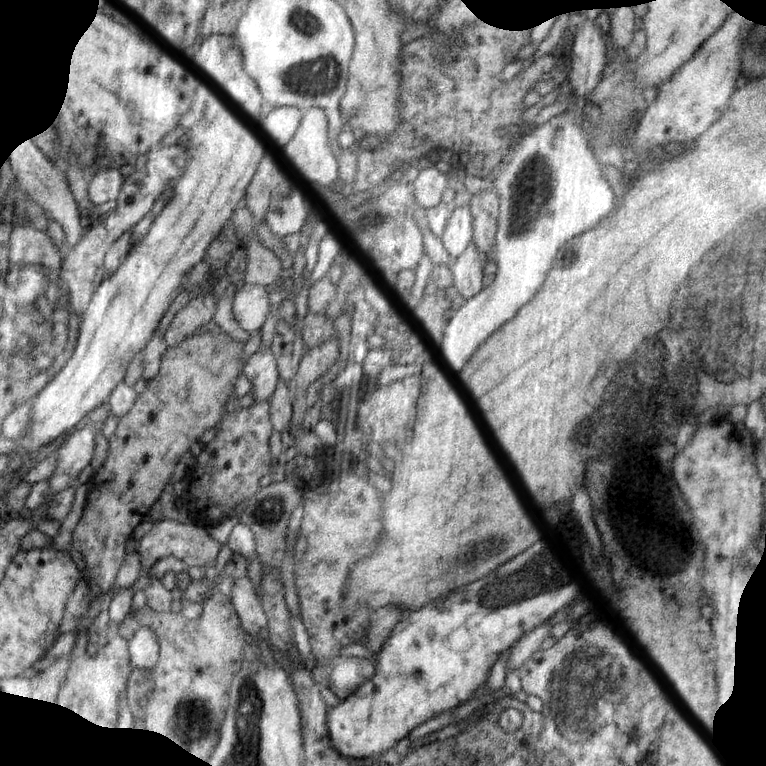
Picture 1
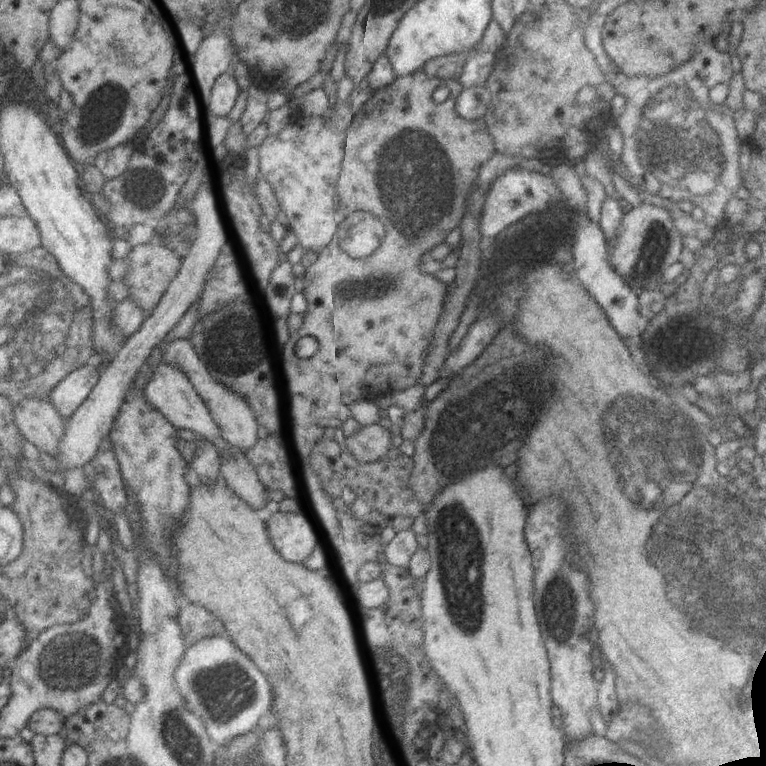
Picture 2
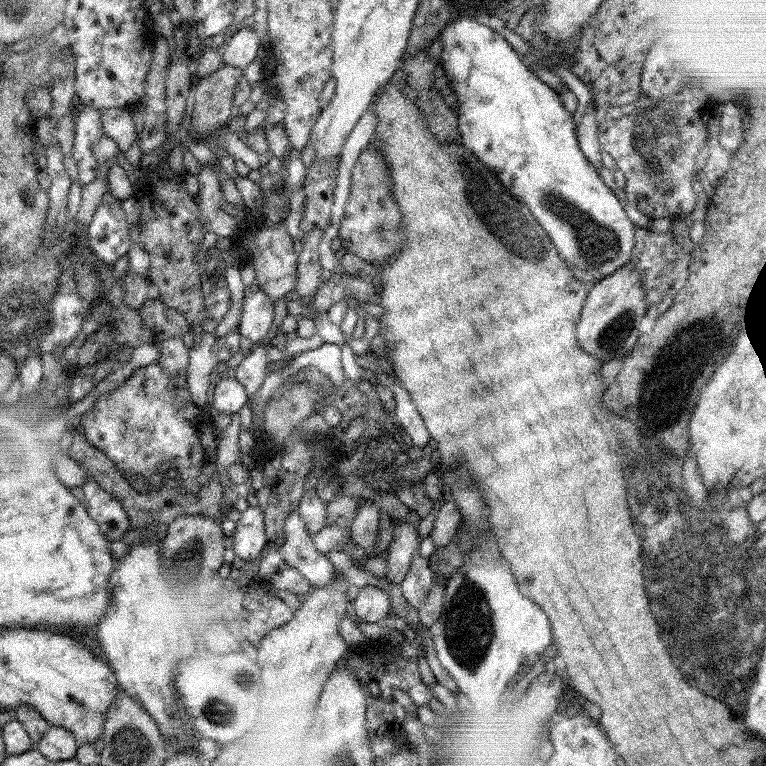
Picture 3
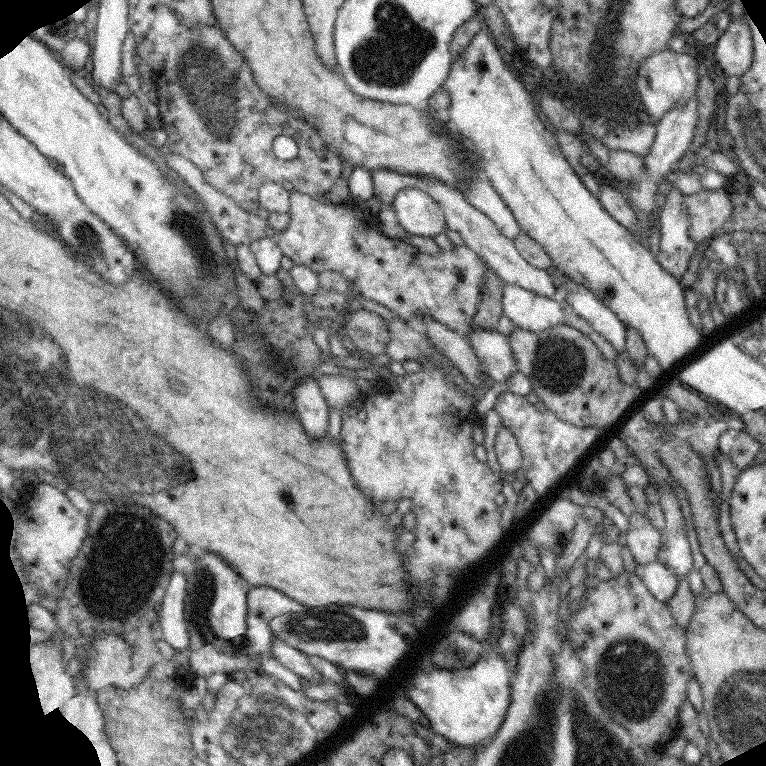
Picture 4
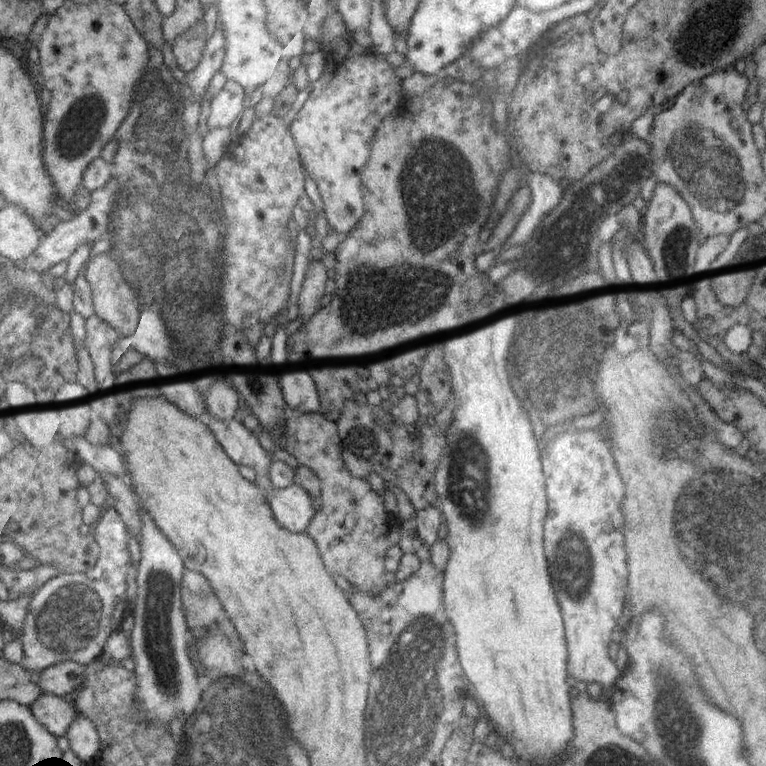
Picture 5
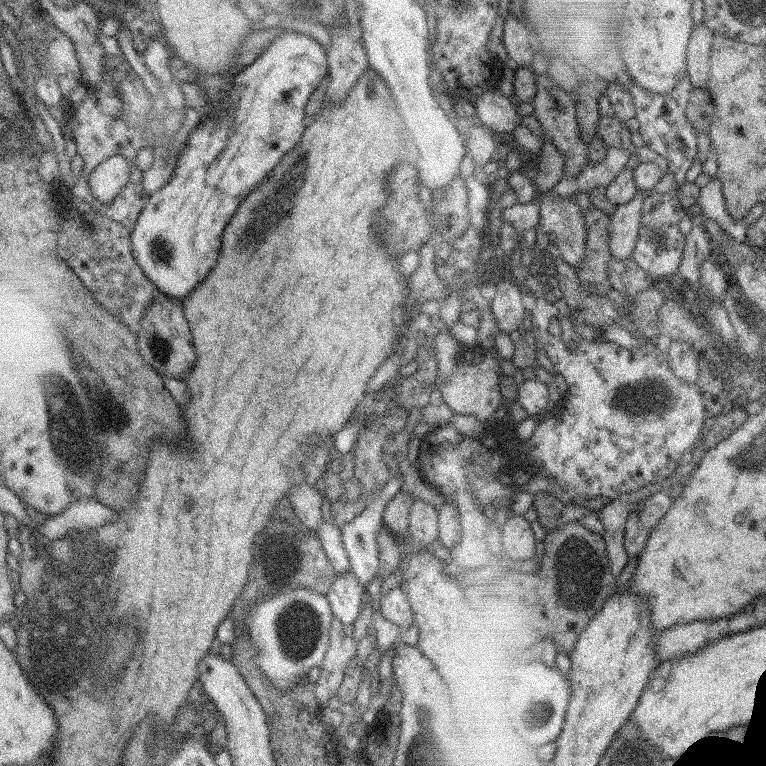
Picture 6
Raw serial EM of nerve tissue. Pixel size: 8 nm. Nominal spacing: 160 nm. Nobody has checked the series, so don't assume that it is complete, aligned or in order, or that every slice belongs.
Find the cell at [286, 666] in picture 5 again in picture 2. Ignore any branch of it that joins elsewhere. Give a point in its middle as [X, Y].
[285, 616]

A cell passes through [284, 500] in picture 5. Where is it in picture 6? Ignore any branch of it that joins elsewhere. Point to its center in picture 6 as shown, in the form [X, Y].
[518, 542]

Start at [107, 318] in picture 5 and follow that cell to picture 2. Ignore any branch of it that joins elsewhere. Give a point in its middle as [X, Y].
[154, 267]

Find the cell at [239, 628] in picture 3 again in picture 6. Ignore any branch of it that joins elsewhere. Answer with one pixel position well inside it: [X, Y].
[571, 583]

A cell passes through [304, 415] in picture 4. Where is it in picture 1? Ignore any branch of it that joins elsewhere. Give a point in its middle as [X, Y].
[550, 191]

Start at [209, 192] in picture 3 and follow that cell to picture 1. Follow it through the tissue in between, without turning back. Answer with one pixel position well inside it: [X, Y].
[193, 543]

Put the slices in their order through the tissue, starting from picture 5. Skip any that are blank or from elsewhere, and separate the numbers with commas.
5, 2, 4, 1, 3, 6

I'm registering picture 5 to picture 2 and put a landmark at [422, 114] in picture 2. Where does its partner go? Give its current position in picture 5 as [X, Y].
[445, 121]

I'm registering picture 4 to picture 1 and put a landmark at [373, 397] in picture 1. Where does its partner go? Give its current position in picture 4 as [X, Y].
[413, 424]

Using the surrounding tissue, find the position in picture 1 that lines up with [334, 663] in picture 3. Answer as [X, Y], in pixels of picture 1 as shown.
[409, 115]

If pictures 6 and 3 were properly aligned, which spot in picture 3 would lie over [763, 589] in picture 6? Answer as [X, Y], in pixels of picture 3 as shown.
[2, 589]

